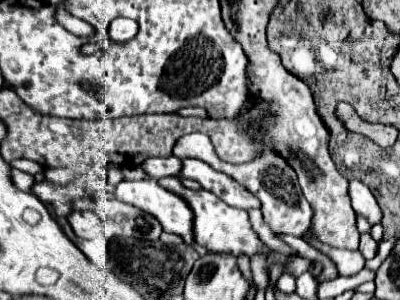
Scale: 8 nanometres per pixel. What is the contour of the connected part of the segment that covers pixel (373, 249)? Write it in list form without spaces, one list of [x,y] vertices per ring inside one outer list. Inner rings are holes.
[[[361,234],[361,244],[359,244],[359,250],[361,250],[361,254],[365,256],[365,260],[371,260],[371,258],[375,258],[375,254],[377,254],[377,242],[371,238],[371,234]]]

